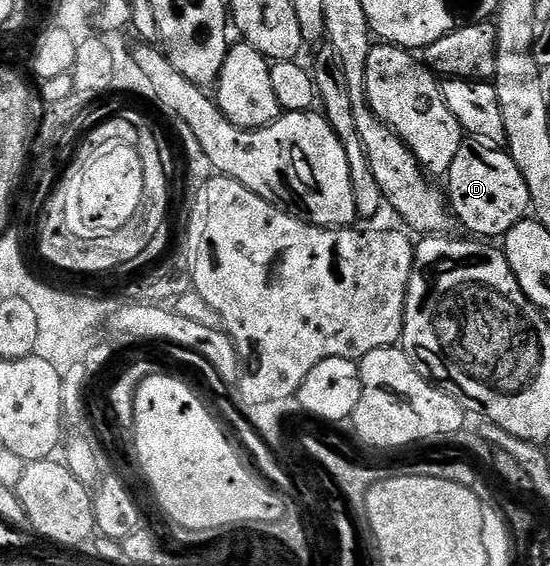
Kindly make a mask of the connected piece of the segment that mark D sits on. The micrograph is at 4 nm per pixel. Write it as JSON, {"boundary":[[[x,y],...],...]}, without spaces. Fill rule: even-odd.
{"boundary":[[[468,138],[461,143],[454,162],[446,173],[446,199],[453,217],[476,238],[503,238],[515,224],[529,215],[532,207],[526,178],[514,166],[512,157],[503,147]]]}

